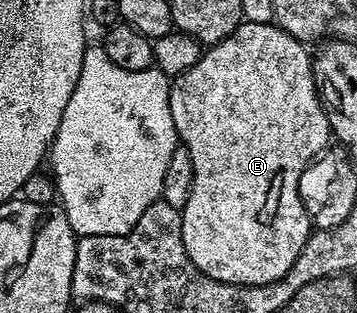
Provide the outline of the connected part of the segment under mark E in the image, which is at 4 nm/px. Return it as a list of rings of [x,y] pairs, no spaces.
[[[241,22],[238,28],[224,41],[207,46],[203,50],[200,61],[192,65],[183,75],[173,76],[170,84],[170,112],[172,121],[176,125],[181,146],[188,149],[192,157],[192,189],[188,193],[188,201],[180,208],[182,213],[182,240],[186,256],[208,277],[212,277],[221,283],[232,285],[256,285],[263,287],[269,283],[280,281],[288,269],[300,257],[300,249],[304,249],[307,239],[312,234],[312,224],[309,215],[306,214],[302,199],[298,196],[298,182],[304,168],[310,166],[319,155],[327,150],[332,143],[328,117],[322,108],[322,101],[318,98],[318,90],[314,84],[314,65],[311,52],[307,44],[301,43],[296,37],[289,35],[283,27],[274,23],[248,23]]]

